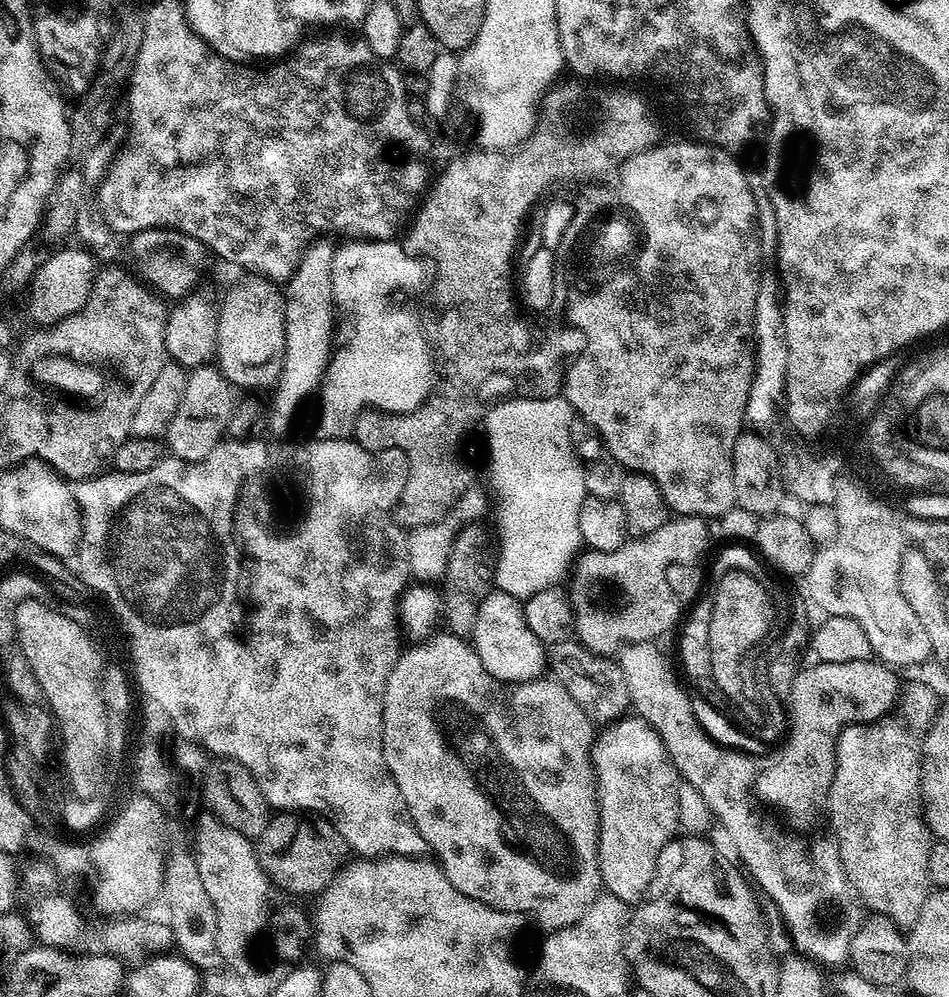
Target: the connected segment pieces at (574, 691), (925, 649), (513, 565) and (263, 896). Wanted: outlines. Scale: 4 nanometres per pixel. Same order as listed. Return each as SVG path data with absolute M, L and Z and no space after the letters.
M565 638L551 645L546 652L546 668L551 679L558 681L566 694L570 694L570 698L574 698L574 702L578 702L578 706L582 706L585 714L597 725L607 726L629 711L628 679L624 677L619 663L591 652L579 640Z
M881 499L878 503L859 501L851 503L843 509L841 524L844 524L840 534L840 547L823 552L816 560L811 575L811 591L814 598L811 603L821 608L821 613L842 618L854 618L862 630L866 630L866 638L870 638L872 656L889 665L920 664L932 656L930 637L926 634L922 622L918 622L918 614L910 608L900 589L900 567L906 551L904 532L896 521L896 516L887 508L887 503Z
M557 394L540 399L504 399L485 411L482 418L484 432L488 435L488 464L492 467L492 480L504 499L504 512L508 515L504 524L504 549L500 552L500 561L495 561L494 576L500 579L499 591L527 598L538 590L559 585L582 544L578 510L582 510L588 491L584 481L585 465L582 460L580 464L576 448L572 445L574 413L570 402Z
M201 811L195 818L196 833L191 833L190 840L206 894L214 908L220 908L220 948L242 973L253 962L248 954L252 939L266 928L270 879L259 864L256 844L249 837L238 834L238 830L226 826L209 811Z

